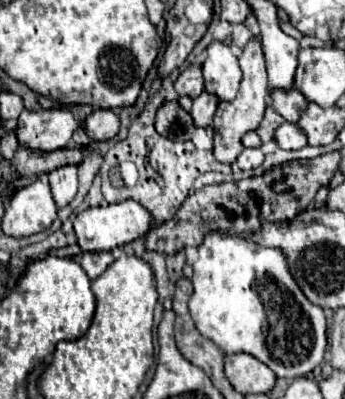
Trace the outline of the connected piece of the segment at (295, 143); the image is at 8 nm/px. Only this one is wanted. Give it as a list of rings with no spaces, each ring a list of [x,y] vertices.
[[[284,122],[282,126],[276,128],[274,142],[284,150],[298,150],[308,144],[304,132],[296,124],[290,124],[290,122]]]

